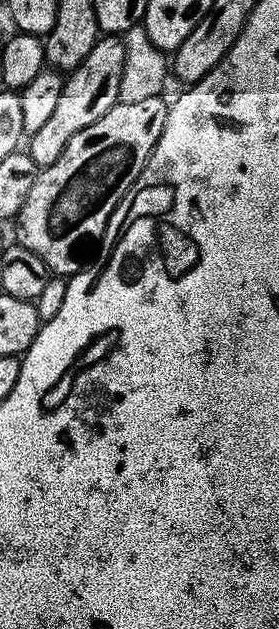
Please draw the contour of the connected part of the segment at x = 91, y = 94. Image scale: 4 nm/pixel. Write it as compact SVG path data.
M101 36L88 52L86 58L61 83L59 104L55 104L54 114L43 123L39 132L28 135L27 153L38 168L55 164L59 156L67 148L67 140L75 136L75 132L83 132L87 124L95 124L99 116L107 116L107 112L119 101L119 80L123 80L123 60L125 44L117 36Z

